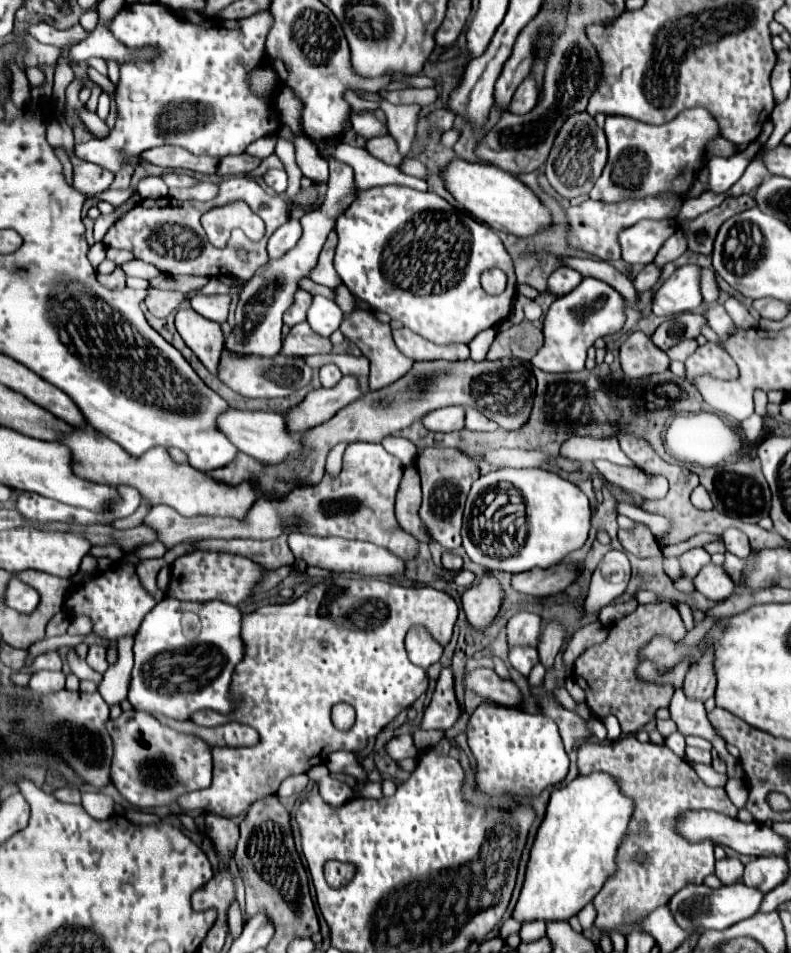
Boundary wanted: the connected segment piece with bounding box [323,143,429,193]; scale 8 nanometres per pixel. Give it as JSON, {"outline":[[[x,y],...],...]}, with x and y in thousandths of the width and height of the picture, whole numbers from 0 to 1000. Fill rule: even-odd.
{"outline":[[[429,150],[426,154],[416,154],[408,156],[416,158],[421,165],[429,165],[429,169],[441,171],[449,179],[449,196],[451,203],[461,200],[464,196],[474,196],[474,194],[515,194],[522,196],[527,200],[540,200],[540,190],[504,182],[502,175],[489,173],[479,167],[474,167],[472,163],[466,163],[461,156],[456,154],[441,154],[439,150]]]}

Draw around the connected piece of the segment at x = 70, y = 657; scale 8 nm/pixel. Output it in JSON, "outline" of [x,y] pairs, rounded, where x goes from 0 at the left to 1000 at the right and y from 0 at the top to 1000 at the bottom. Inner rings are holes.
{"outline":[[[87,679],[87,685],[85,685],[85,696],[90,700],[90,704],[100,710],[100,712],[115,712],[120,717],[128,715],[128,708],[123,704],[118,704],[107,692],[102,692],[97,685],[95,685],[95,679]]]}

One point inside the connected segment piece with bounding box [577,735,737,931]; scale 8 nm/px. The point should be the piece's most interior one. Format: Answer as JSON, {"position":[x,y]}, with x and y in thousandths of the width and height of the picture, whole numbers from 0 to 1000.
{"position":[827,905]}

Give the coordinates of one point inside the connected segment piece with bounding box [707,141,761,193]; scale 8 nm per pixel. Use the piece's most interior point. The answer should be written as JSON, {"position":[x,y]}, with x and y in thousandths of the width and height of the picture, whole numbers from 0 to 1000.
{"position":[914,179]}

